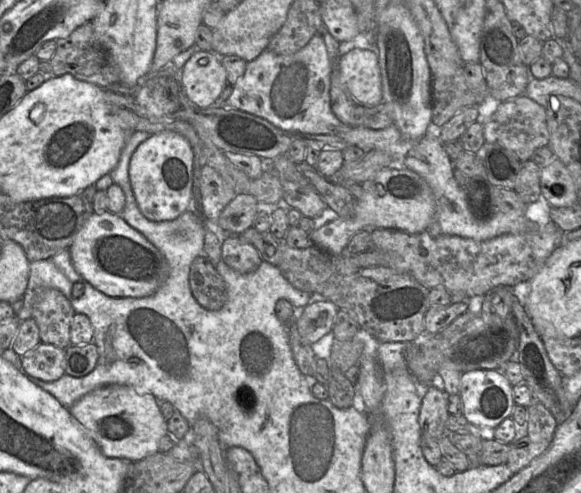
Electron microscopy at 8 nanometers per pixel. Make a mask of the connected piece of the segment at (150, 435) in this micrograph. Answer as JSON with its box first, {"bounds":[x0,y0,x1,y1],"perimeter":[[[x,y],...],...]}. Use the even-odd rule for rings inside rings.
{"bounds":[69,385,168,462],"perimeter":[[[107,385],[91,391],[70,408],[69,412],[96,442],[107,457],[137,462],[159,450],[160,439],[168,433],[156,398],[126,385]]]}

